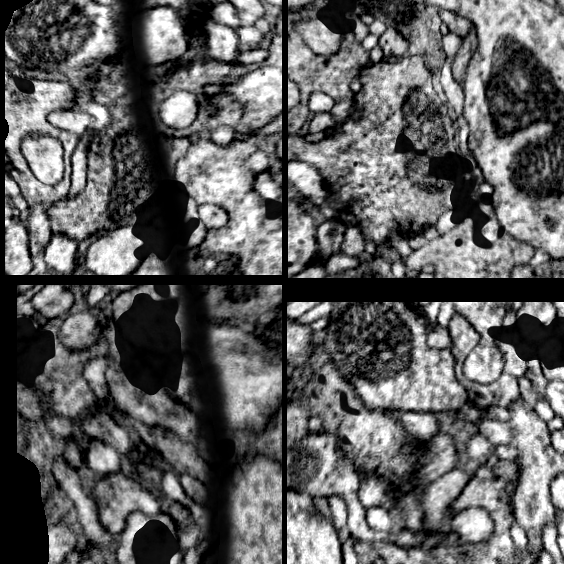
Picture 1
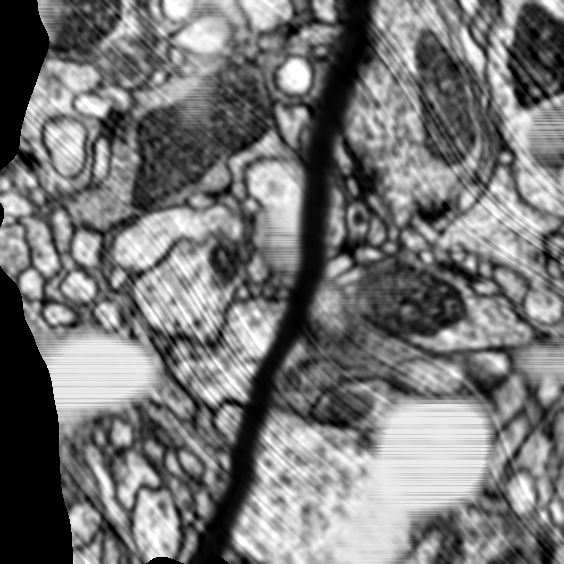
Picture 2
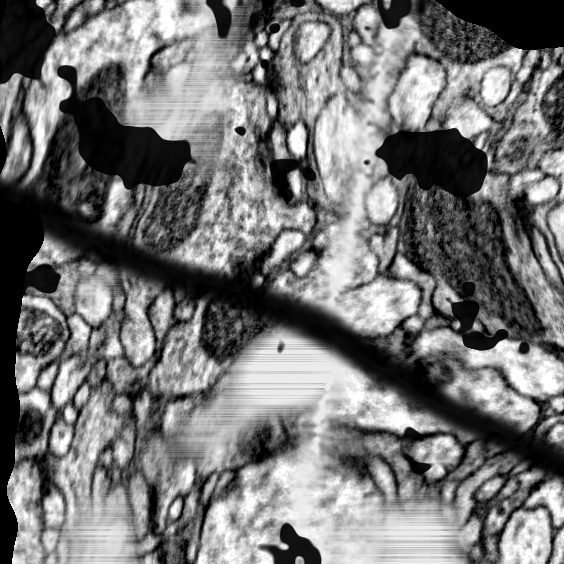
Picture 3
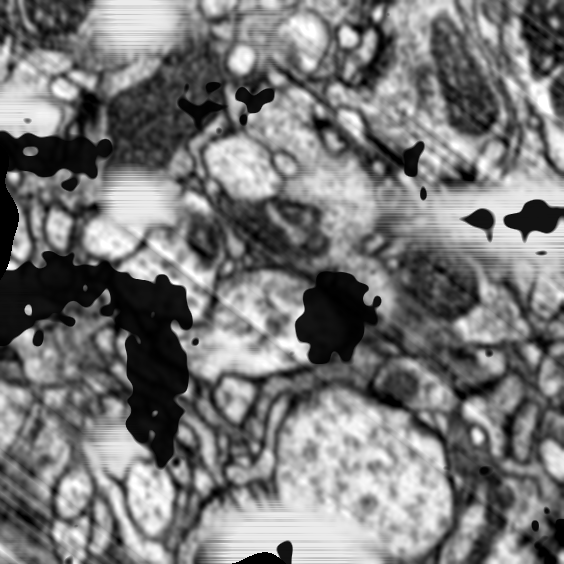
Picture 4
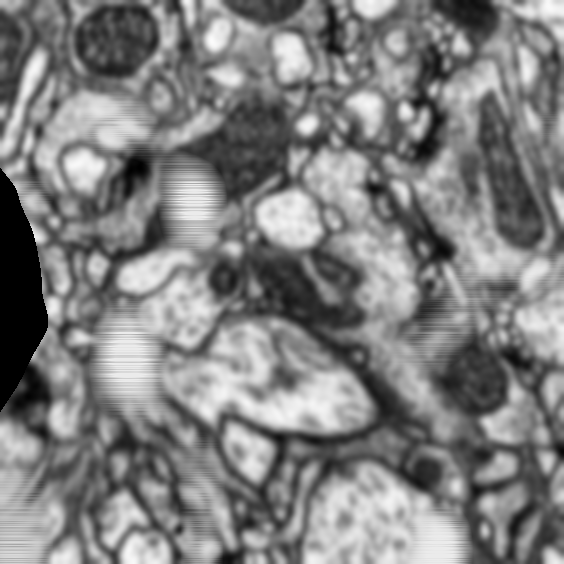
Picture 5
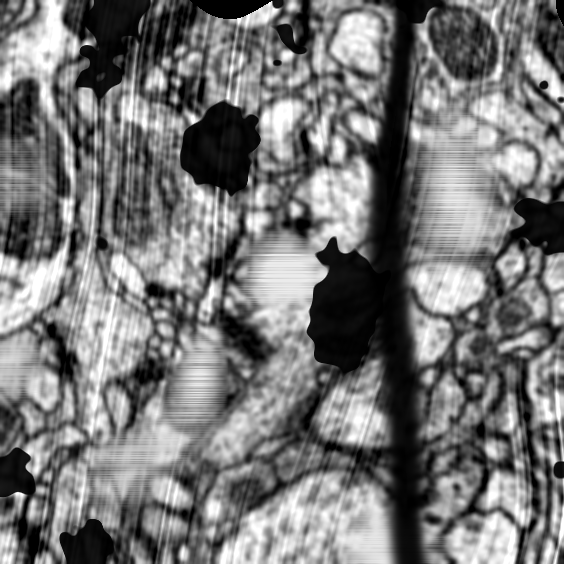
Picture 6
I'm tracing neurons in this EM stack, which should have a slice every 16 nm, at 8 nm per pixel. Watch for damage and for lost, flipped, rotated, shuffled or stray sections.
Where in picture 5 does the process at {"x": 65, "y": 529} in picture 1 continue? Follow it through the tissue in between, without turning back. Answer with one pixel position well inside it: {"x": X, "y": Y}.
{"x": 64, "y": 562}

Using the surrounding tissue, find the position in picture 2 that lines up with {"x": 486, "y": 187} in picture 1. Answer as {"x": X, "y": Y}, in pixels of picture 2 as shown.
{"x": 505, "y": 155}

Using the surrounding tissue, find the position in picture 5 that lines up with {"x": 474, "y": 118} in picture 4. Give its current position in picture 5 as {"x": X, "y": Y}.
{"x": 521, "y": 232}

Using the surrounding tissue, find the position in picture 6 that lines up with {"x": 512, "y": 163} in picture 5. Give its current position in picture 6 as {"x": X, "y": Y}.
{"x": 125, "y": 175}

